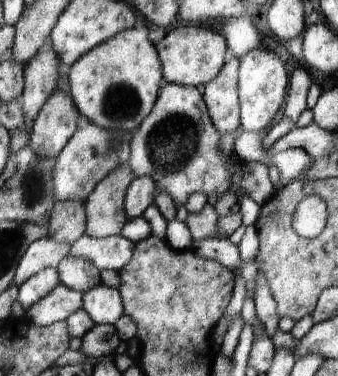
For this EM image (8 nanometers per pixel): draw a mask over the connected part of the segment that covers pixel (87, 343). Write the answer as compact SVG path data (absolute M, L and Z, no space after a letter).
M94 324L81 342L81 352L89 358L101 358L115 353L121 344L115 324Z

